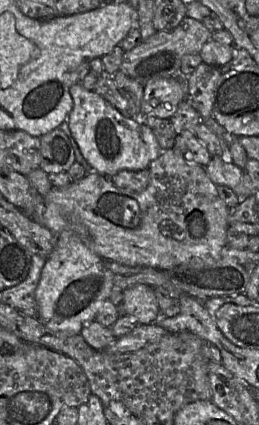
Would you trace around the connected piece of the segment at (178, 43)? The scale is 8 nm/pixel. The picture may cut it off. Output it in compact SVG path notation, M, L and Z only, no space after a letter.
M186 16L177 27L168 31L156 31L133 49L124 51L120 70L142 85L162 78L179 78L181 61L185 55L199 54L211 39L212 32L201 21Z

